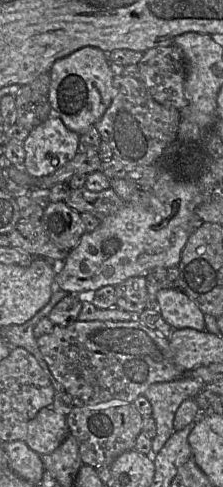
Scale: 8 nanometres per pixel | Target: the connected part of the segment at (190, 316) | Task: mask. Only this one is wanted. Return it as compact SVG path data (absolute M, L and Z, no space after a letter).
M160 289L157 292L157 309L174 330L206 330L205 314L185 293L173 289Z

